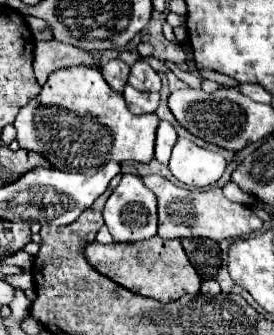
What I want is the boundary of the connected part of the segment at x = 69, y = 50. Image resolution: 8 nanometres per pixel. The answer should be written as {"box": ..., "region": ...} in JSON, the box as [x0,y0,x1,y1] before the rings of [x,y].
{"box":[35,40,95,84],"region":[[[49,40],[49,42],[37,42],[35,44],[35,78],[39,80],[39,84],[43,84],[47,80],[47,76],[51,72],[55,72],[57,68],[65,68],[65,66],[79,66],[79,64],[89,64],[95,66],[95,58],[91,52],[87,50],[79,50],[71,44],[63,44],[57,40]]]}

